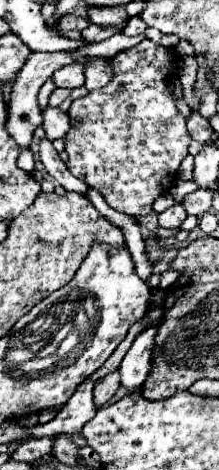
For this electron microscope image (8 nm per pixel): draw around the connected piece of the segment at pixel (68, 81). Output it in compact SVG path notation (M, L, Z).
M71 63L59 71L53 73L53 83L55 87L65 87L65 89L75 89L75 87L83 87L83 65L79 63Z

